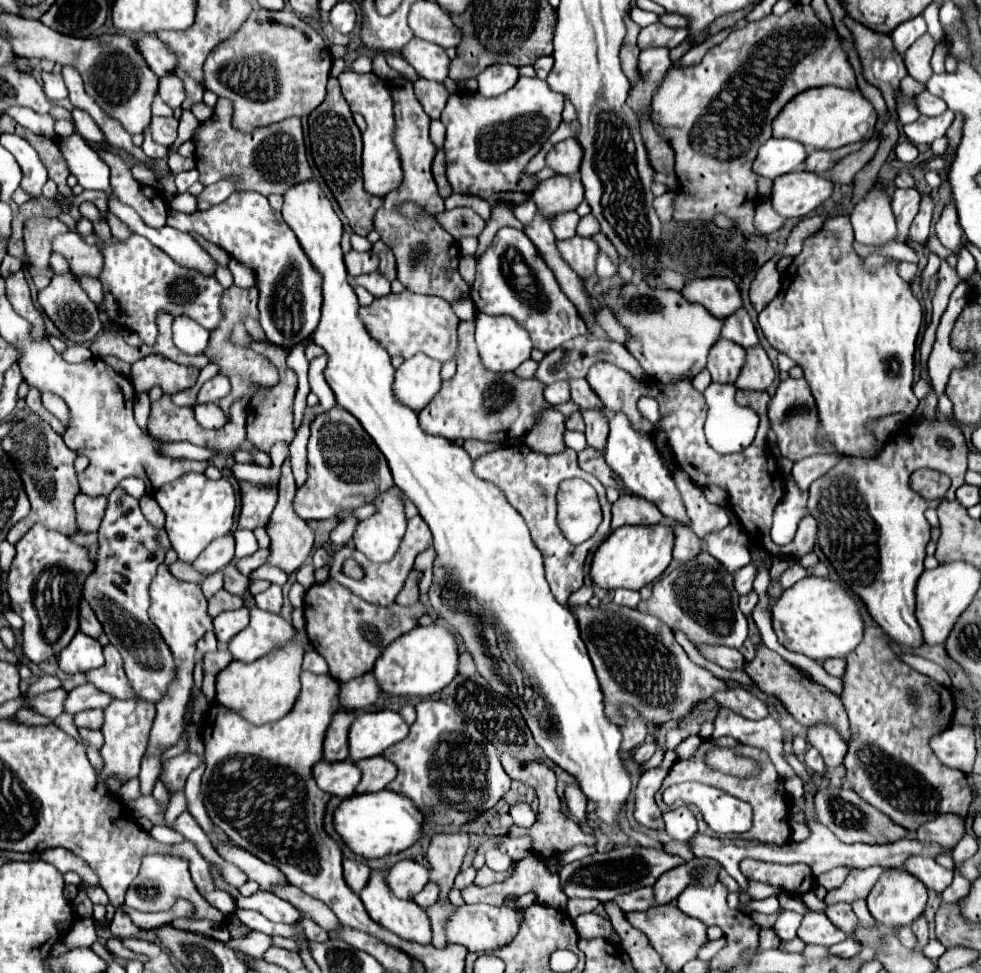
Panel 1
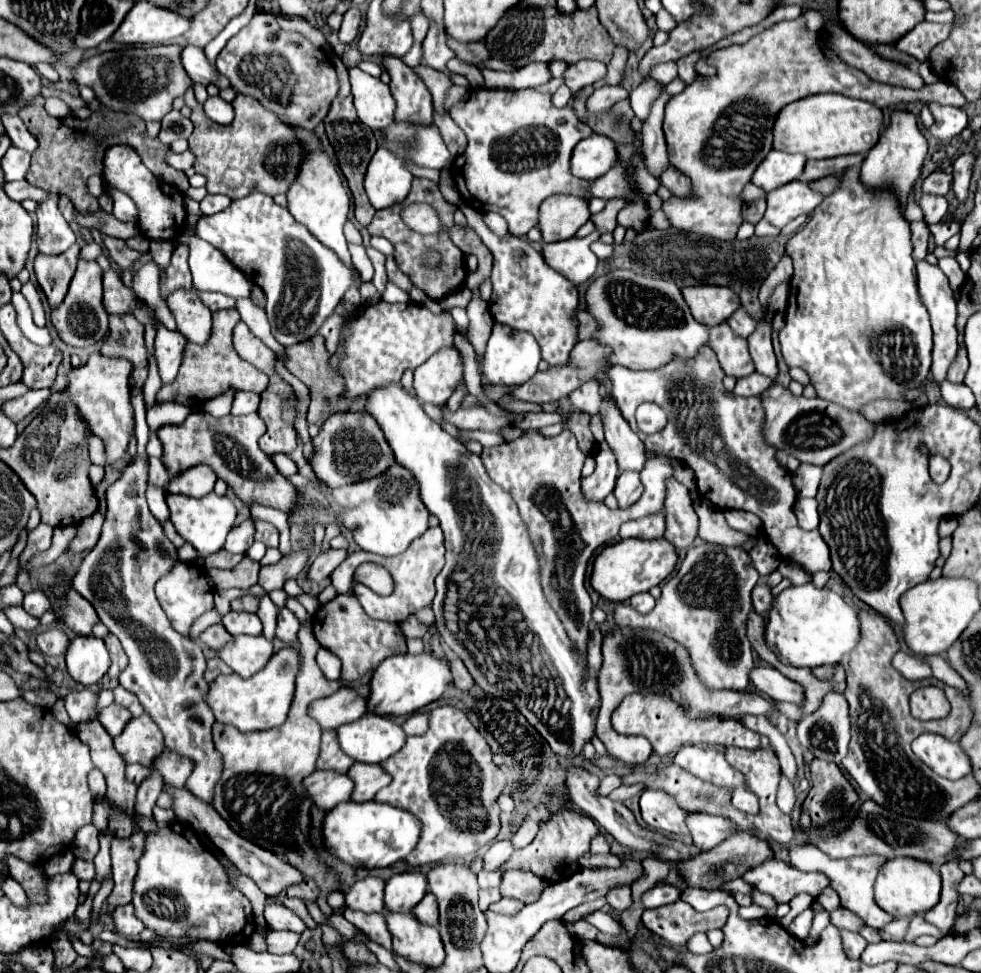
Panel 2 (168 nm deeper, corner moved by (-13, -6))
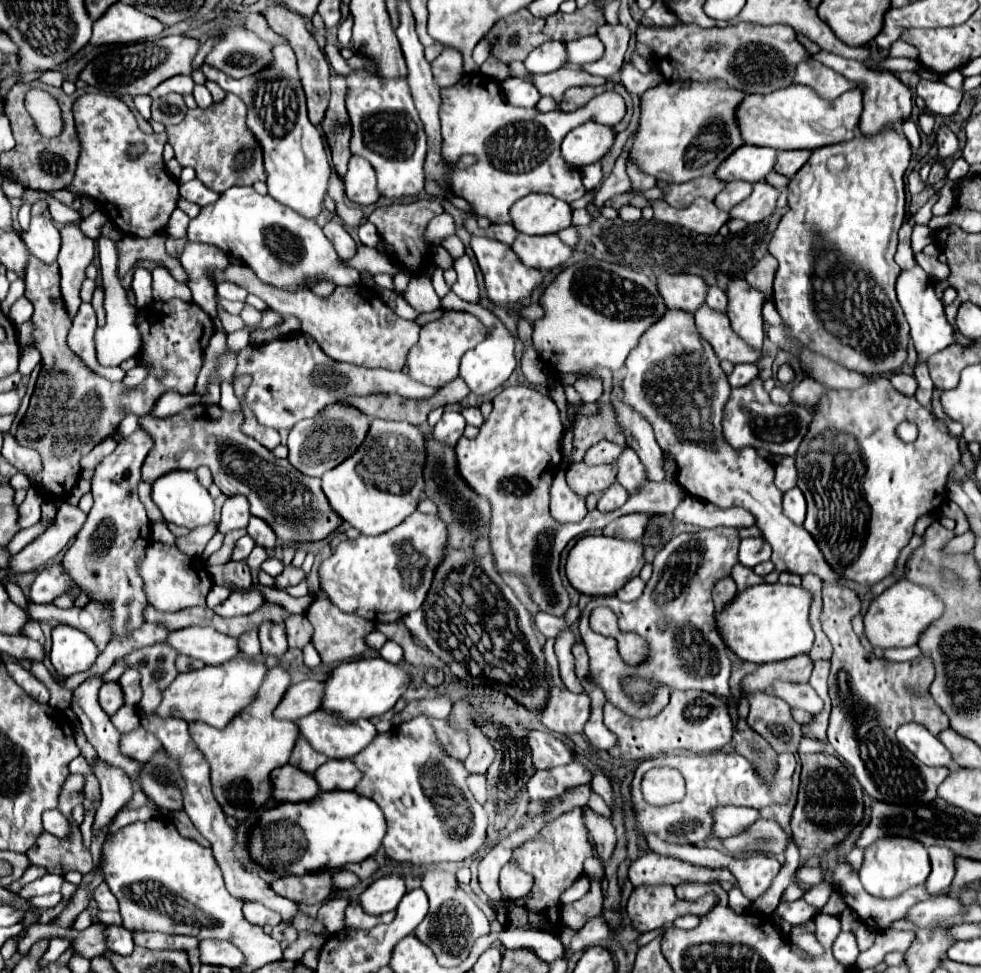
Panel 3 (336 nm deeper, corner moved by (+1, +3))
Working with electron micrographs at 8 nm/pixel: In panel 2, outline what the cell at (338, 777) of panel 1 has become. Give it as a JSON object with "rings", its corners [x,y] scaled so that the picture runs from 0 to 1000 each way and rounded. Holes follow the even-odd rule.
{"rings":[[[322,791],[310,800],[310,812],[326,832],[338,832],[343,826],[357,822],[359,810],[359,802],[353,795],[338,791]]]}

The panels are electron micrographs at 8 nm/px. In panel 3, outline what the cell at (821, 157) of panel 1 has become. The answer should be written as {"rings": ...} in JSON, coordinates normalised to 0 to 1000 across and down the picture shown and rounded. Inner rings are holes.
{"rings":[[[795,155],[793,157],[793,165],[789,170],[789,176],[807,182],[826,163],[826,157],[828,155]]]}

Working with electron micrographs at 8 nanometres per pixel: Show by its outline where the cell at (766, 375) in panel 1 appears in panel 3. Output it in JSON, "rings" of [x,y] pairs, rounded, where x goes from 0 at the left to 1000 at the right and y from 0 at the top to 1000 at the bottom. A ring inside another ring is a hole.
{"rings":[[[748,287],[742,293],[742,328],[746,332],[748,342],[758,348],[765,357],[777,359],[779,348],[779,330],[777,330],[777,313],[783,309],[783,305],[775,299],[762,293],[758,287]]]}

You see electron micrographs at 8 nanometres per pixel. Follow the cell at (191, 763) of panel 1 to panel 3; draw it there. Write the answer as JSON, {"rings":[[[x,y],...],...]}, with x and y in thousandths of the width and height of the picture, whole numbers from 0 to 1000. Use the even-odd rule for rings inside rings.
{"rings":[[[145,747],[130,755],[124,755],[124,774],[128,774],[128,778],[137,778],[139,782],[151,784],[163,772],[165,764],[155,753],[149,753]]]}

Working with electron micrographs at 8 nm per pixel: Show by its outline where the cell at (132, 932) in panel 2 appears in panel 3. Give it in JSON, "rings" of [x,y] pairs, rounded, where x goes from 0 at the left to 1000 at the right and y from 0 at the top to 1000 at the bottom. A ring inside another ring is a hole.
{"rings":[[[104,908],[104,910],[100,912],[100,918],[96,920],[96,924],[98,924],[98,930],[100,930],[102,936],[120,936],[120,926],[118,926],[118,922],[112,918],[112,914],[110,914],[108,908]]]}

